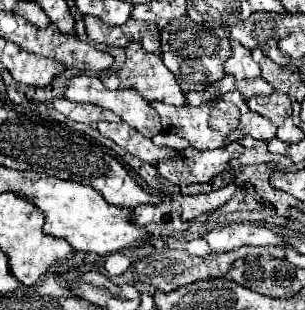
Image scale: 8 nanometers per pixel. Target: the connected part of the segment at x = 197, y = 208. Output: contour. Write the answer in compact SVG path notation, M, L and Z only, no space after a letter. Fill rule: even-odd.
M228 185L224 189L202 193L202 195L172 195L172 199L176 199L182 205L184 221L190 221L204 213L212 213L212 211L224 207L224 203L234 195L234 191L236 191L236 187Z

